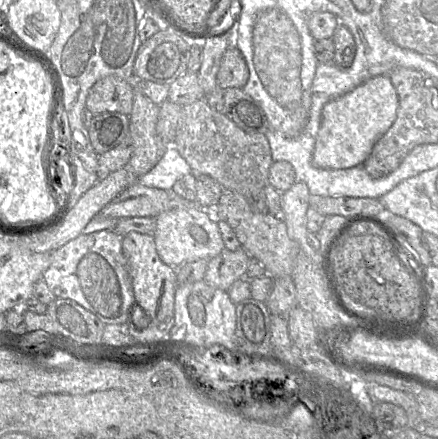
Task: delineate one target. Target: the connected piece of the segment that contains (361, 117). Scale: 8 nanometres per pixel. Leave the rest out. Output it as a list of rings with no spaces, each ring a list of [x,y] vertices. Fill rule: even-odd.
[[[387,75],[375,76],[352,91],[328,101],[321,113],[312,163],[322,169],[346,169],[363,165],[375,143],[397,118],[399,99]]]

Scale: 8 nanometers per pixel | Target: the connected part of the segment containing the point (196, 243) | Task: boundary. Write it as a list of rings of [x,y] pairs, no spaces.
[[[203,208],[171,210],[159,214],[155,220],[153,237],[156,251],[161,260],[171,267],[178,268],[186,262],[198,259],[210,260],[225,248],[217,220],[210,210]]]

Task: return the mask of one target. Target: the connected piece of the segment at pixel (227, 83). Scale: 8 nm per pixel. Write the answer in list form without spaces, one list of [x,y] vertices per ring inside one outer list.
[[[228,48],[220,62],[217,86],[221,89],[242,88],[249,79],[249,68],[238,48]]]

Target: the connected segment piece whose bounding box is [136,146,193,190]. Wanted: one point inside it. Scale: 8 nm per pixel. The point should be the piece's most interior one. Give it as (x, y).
(172, 166)

